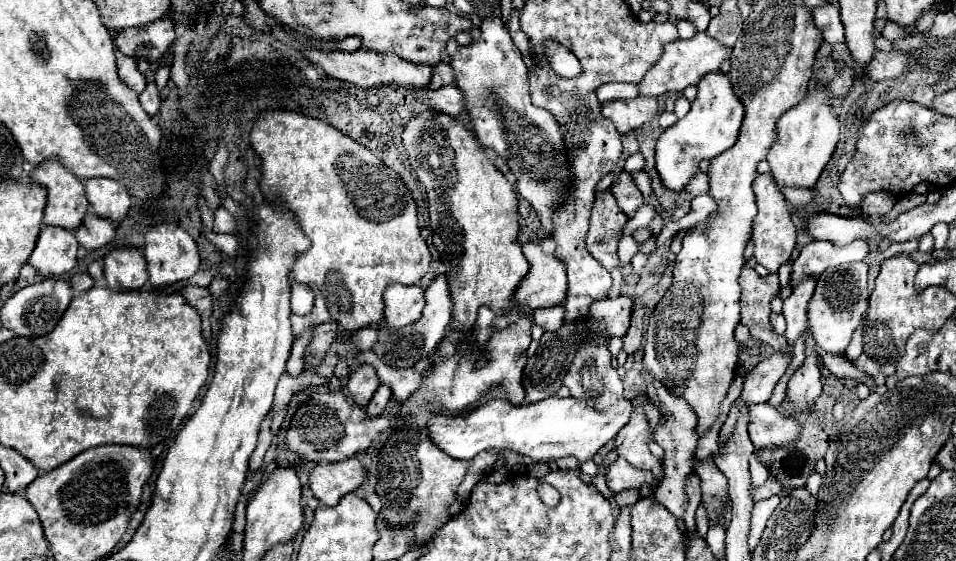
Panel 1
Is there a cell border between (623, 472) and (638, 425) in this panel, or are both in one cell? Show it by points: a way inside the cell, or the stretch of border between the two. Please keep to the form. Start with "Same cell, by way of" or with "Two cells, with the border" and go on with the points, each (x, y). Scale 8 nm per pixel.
Two cells, with the border (619, 457), (622, 457), (623, 459), (625, 459), (625, 461), (628, 461), (633, 467), (636, 467), (637, 469), (650, 471), (653, 474), (655, 484)

